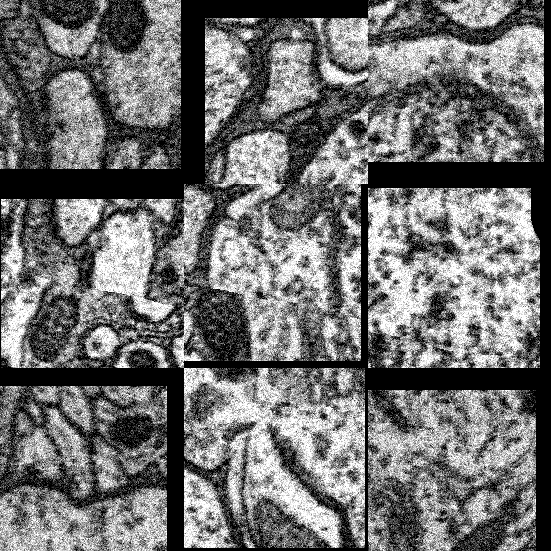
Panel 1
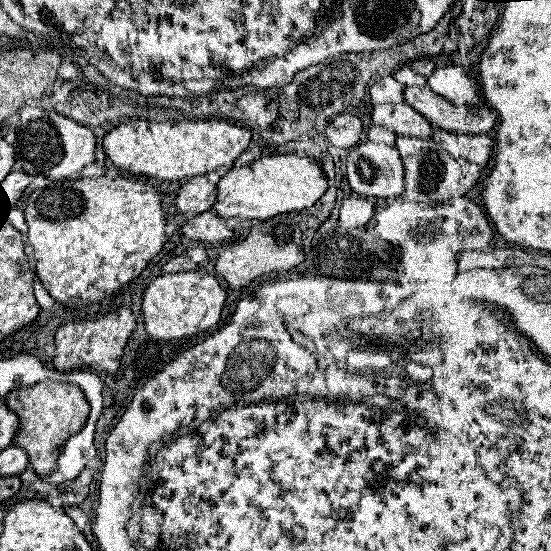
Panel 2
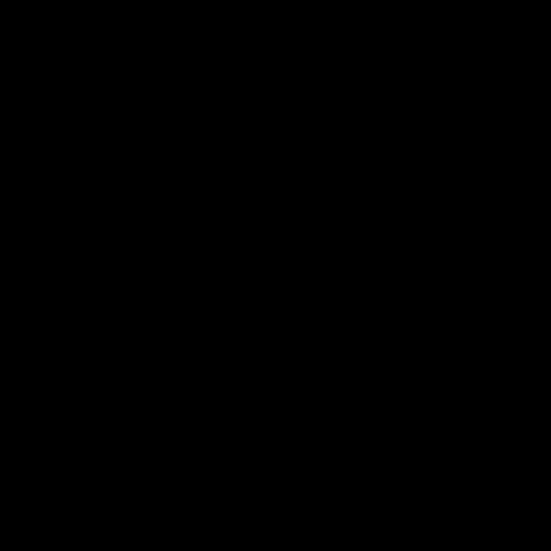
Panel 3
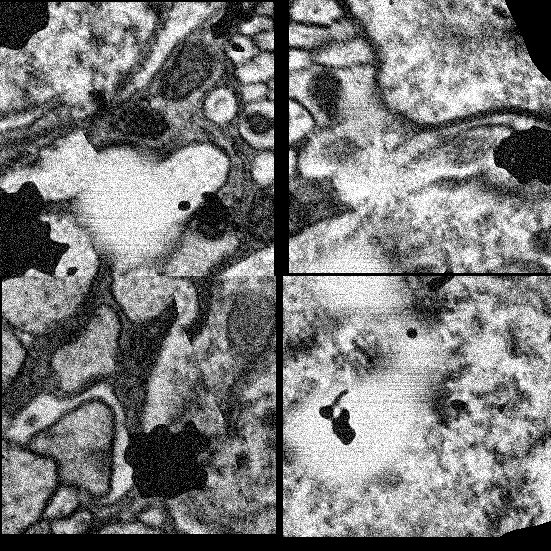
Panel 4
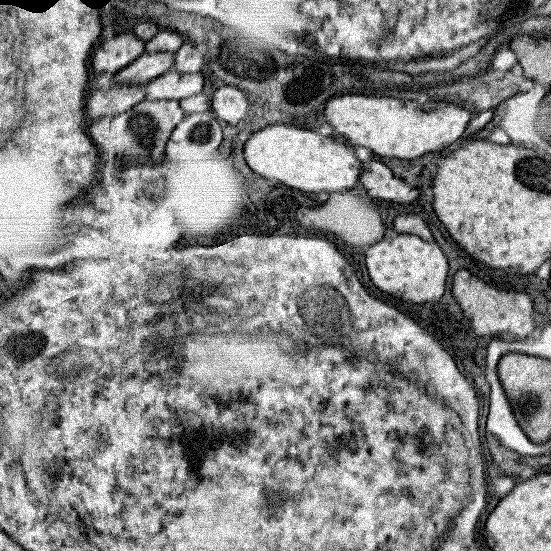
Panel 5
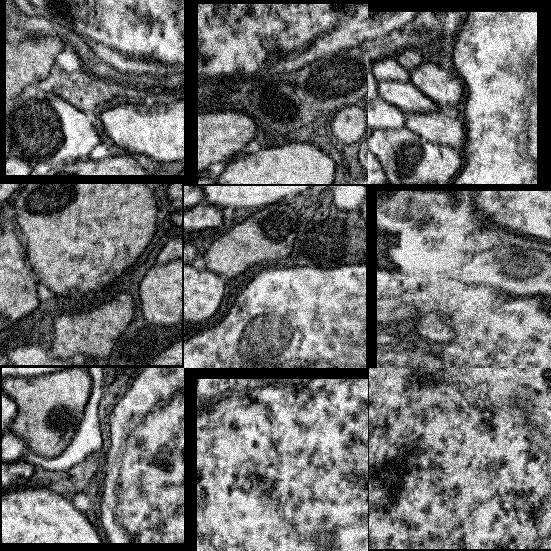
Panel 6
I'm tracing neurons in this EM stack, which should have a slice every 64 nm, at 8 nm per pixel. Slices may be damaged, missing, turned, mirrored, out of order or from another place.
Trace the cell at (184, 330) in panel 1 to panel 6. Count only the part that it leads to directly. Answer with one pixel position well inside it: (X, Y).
(347, 191)

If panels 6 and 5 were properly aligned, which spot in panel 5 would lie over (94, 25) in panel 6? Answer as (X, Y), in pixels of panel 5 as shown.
(480, 24)

